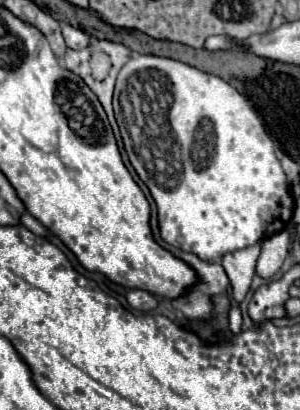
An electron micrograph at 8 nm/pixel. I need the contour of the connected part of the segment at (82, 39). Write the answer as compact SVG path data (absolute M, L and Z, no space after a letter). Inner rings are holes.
M63 24L63 38L65 38L65 44L73 50L87 48L87 44L89 44L89 34L71 24Z

